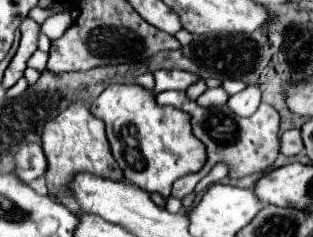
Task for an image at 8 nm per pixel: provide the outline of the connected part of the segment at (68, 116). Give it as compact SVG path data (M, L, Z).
M81 100L61 110L53 122L43 126L43 152L47 156L45 178L51 196L53 192L57 192L57 188L61 188L61 184L65 184L65 180L69 180L69 176L73 176L75 170L93 172L97 176L109 176L111 180L123 180L121 168L117 168L117 162L109 152L105 124L99 118L95 118L89 112L89 104Z

